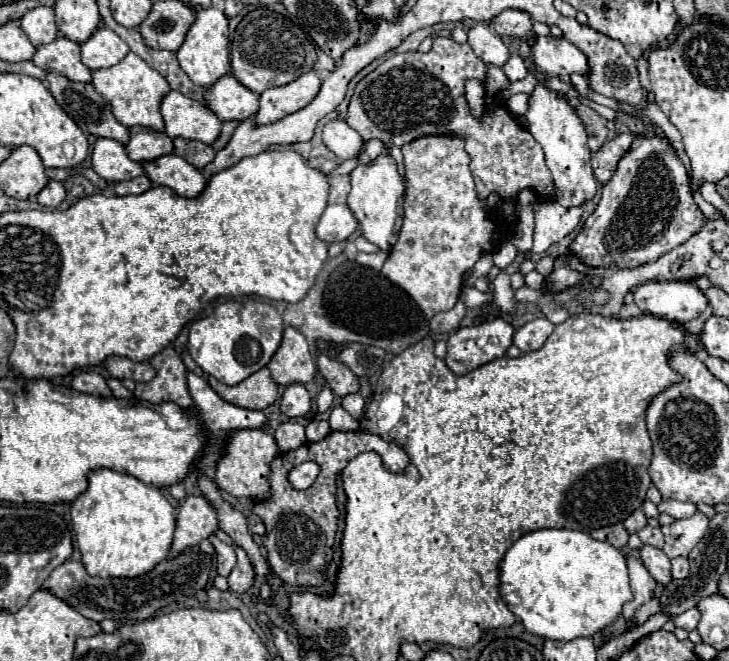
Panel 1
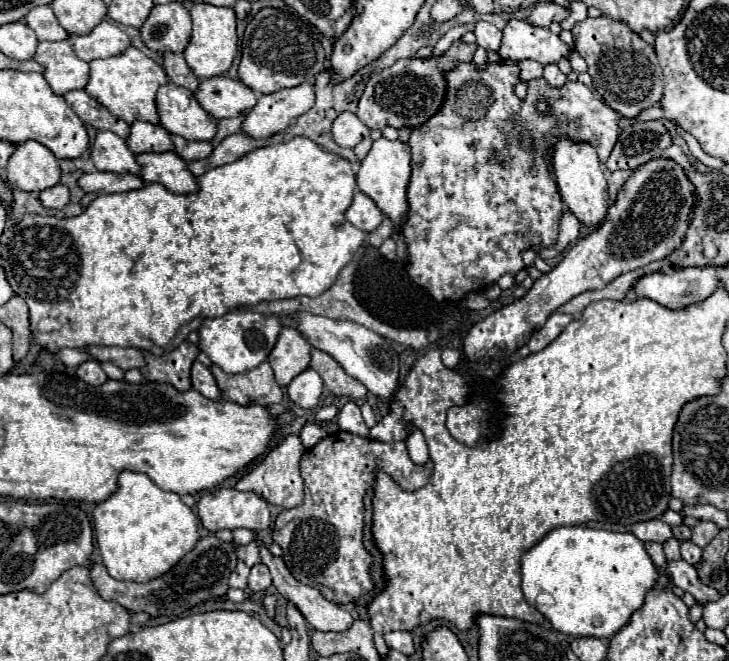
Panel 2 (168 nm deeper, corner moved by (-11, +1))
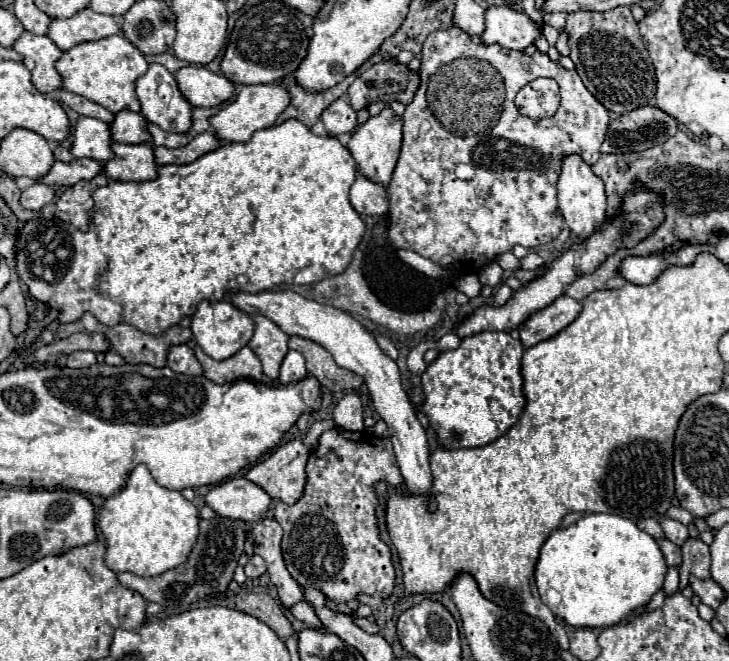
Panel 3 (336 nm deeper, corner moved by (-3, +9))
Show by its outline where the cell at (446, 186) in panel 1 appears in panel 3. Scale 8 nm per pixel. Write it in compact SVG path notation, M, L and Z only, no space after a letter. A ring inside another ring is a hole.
M456 25L446 29L446 31L434 31L428 35L428 39L422 45L422 53L420 53L420 87L412 99L412 103L406 105L406 111L402 115L404 119L404 143L402 143L402 151L400 151L400 159L398 165L392 173L392 179L388 183L388 197L390 197L390 229L388 229L388 237L390 243L394 245L394 249L410 249L434 263L440 263L444 267L452 267L456 275L468 275L468 273L478 273L484 265L492 263L496 259L496 255L512 251L514 245L522 245L526 249L530 247L538 247L544 243L550 243L552 239L558 237L560 229L562 229L562 215L558 209L558 199L556 199L556 179L560 175L560 163L564 159L564 155L580 155L588 165L594 165L600 159L600 145L606 137L606 129L608 129L608 111L606 107L584 87L582 79L578 77L578 73L574 69L564 69L560 63L554 63L546 53L532 53L526 55L524 51L512 51L512 49L504 49L500 45L476 45L470 41L470 37L460 31ZM500 75L504 81L504 91L506 91L506 101L504 101L504 109L500 113ZM538 77L550 77L560 85L560 107L556 111L554 117L550 119L530 119L520 115L520 111L514 105L514 97L516 93L530 81L538 79ZM466 163L474 169L474 179L470 181L462 181L456 177L456 165Z

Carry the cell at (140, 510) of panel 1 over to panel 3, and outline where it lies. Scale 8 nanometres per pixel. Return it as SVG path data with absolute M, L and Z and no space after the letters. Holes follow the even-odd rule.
M138 465L118 495L106 499L98 513L100 531L106 537L106 565L114 573L130 571L140 577L162 575L188 559L198 539L198 509L180 491L160 487L146 465Z

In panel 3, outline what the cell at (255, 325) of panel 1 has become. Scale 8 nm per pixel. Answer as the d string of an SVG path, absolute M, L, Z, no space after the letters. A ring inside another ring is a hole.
M202 301L196 309L196 313L192 315L192 325L190 325L196 343L202 347L202 351L206 355L210 355L212 359L228 359L232 357L236 351L240 351L252 337L254 333L254 321L250 319L250 315L246 315L244 311L236 309L230 301Z

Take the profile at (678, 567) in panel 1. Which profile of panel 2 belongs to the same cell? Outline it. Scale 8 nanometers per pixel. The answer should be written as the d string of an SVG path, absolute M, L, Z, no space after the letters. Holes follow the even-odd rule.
M682 541L680 551L682 551L682 559L688 561L690 565L698 565L698 563L700 563L702 549L700 549L698 545L694 545L694 543L690 543L690 541Z

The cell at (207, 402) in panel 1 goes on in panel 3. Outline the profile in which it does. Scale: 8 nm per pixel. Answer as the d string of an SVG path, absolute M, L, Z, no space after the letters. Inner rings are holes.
M172 345L168 347L168 355L166 355L166 365L176 371L176 373L184 373L184 375L202 375L202 365L198 363L198 359L194 357L194 351L188 345Z

